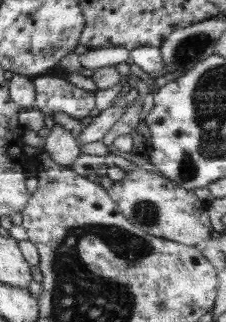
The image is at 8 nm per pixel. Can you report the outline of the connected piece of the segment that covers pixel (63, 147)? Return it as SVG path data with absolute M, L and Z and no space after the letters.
M54 125L45 139L44 154L58 164L69 167L82 156L81 142L62 126Z

